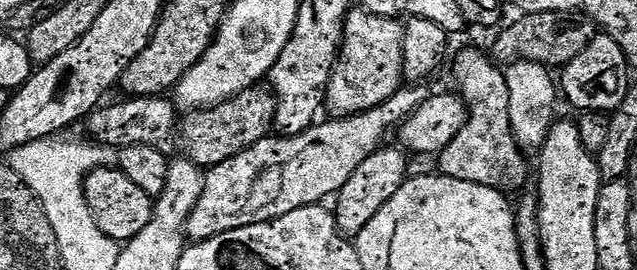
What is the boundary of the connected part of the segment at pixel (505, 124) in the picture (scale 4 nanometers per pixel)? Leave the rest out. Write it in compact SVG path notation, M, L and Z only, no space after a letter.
M466 49L454 61L457 88L466 103L466 122L456 139L452 139L452 143L448 143L448 147L438 154L440 173L443 177L464 179L464 183L480 183L514 195L514 192L517 194L527 188L526 180L529 177L531 180L532 165L526 162L527 154L514 138L508 113L506 74L487 54L486 57L478 49Z

